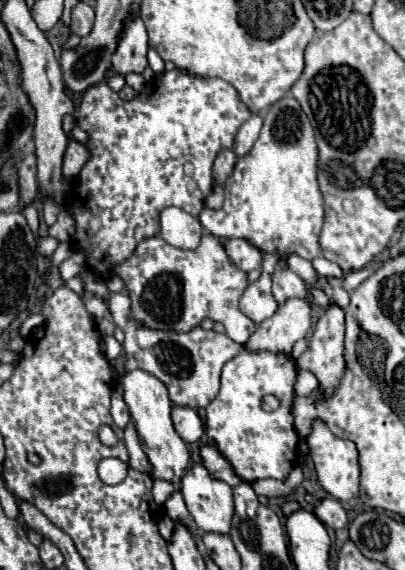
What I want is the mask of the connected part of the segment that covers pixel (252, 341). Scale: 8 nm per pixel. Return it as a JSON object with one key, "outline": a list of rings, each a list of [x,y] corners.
{"outline":[[[292,297],[278,307],[278,311],[262,321],[256,333],[248,339],[250,351],[290,353],[292,345],[306,337],[312,325],[312,305],[308,299]]]}

